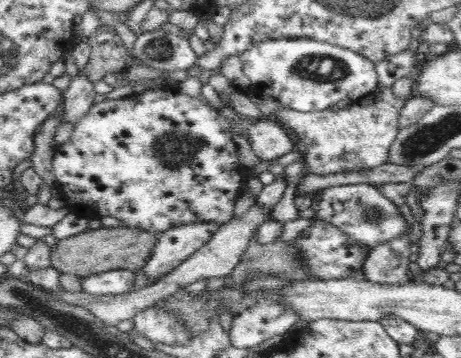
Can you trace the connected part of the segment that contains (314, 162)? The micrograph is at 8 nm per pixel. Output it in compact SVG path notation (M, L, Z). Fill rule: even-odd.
M390 87L377 88L374 92L353 101L349 106L337 111L321 110L302 112L291 108L281 107L271 118L279 120L281 126L289 131L291 140L295 141L294 149L302 153L306 173L317 175L338 174L357 170L371 169L383 165L388 158L389 148L396 138L401 127L398 126L398 117L401 108L407 99L401 99L391 91Z

